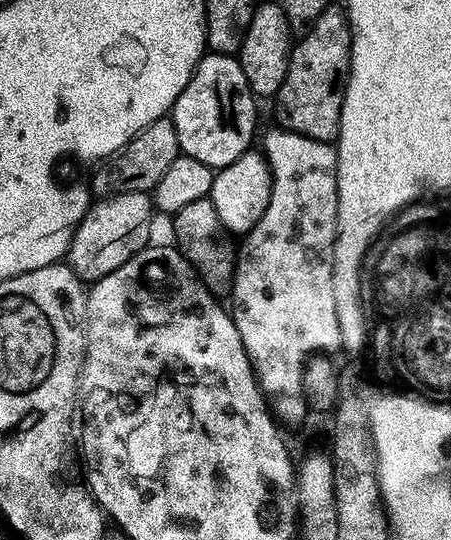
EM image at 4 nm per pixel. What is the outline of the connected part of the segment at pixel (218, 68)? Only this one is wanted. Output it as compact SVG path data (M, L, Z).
M214 52L204 53L195 66L195 71L191 73L189 84L185 84L181 96L177 96L169 115L171 123L177 128L180 151L213 168L233 164L233 160L252 149L254 142L251 141L255 138L255 102L257 103L257 96L249 88L245 72L241 72L238 57Z

